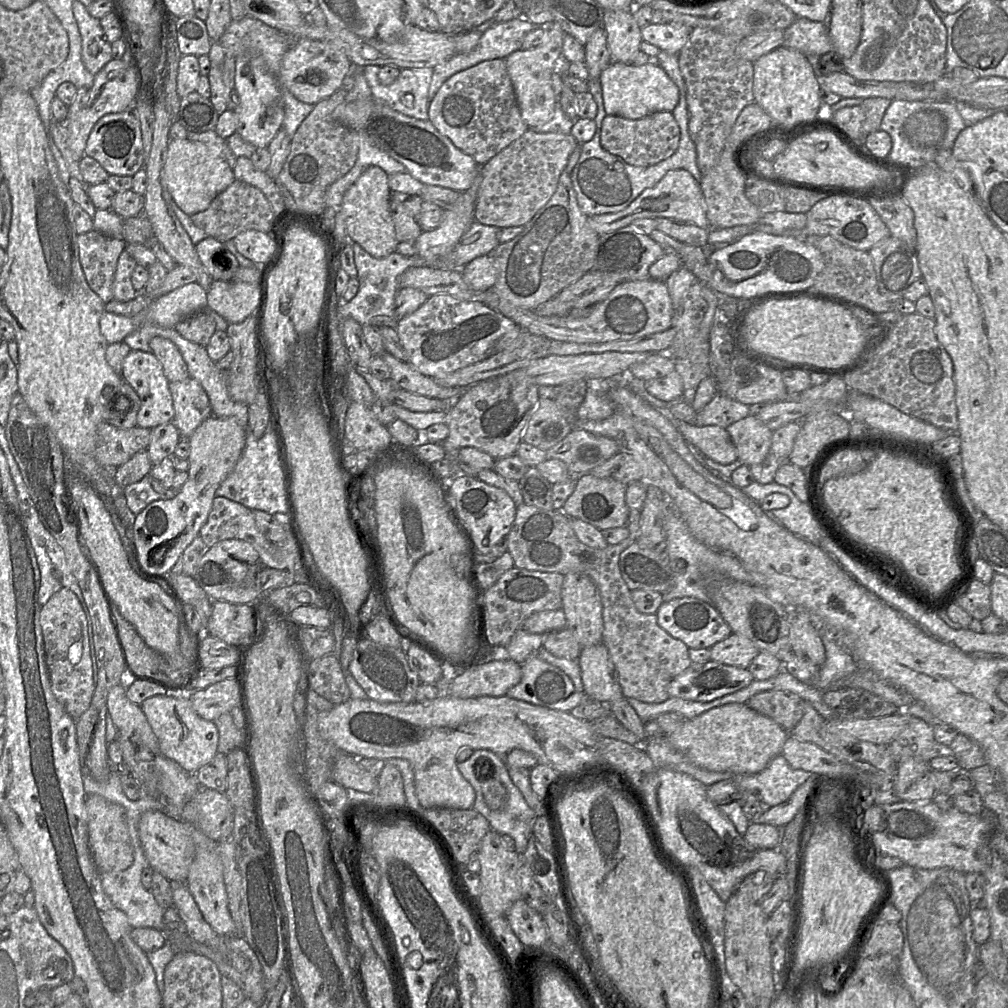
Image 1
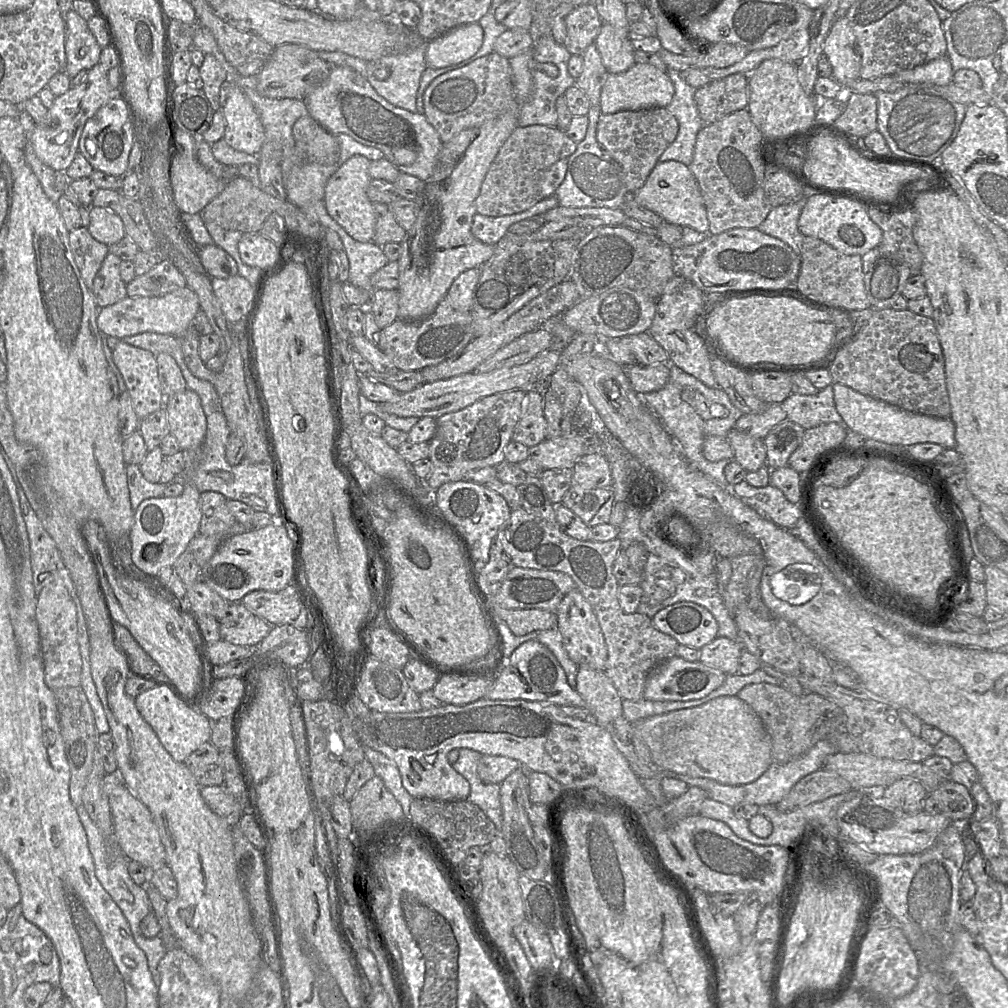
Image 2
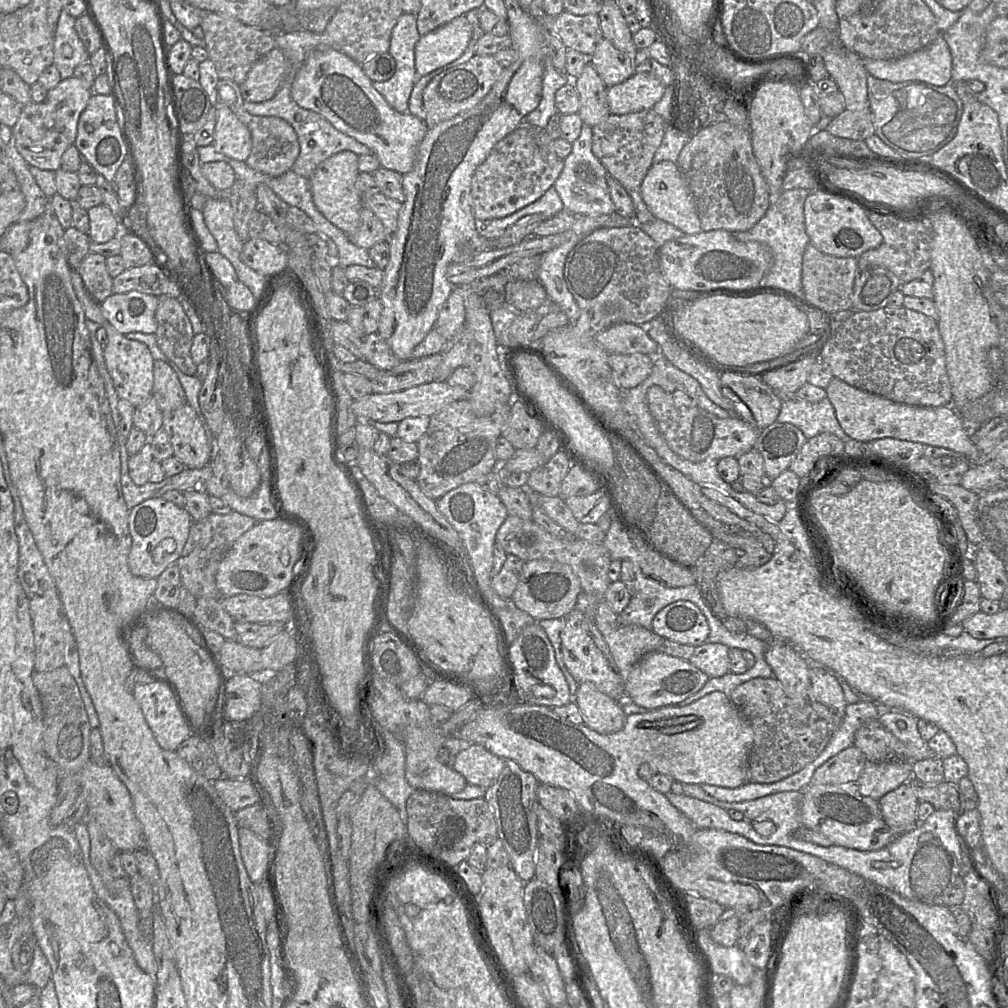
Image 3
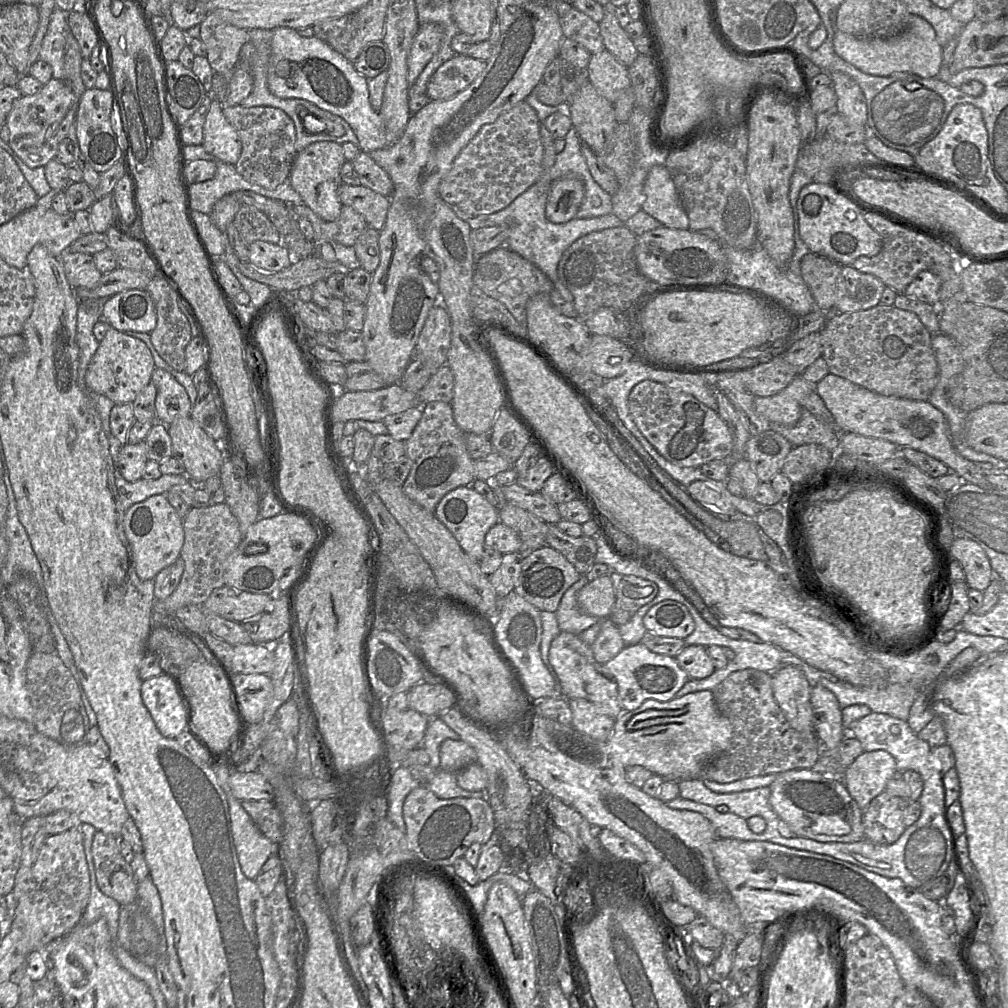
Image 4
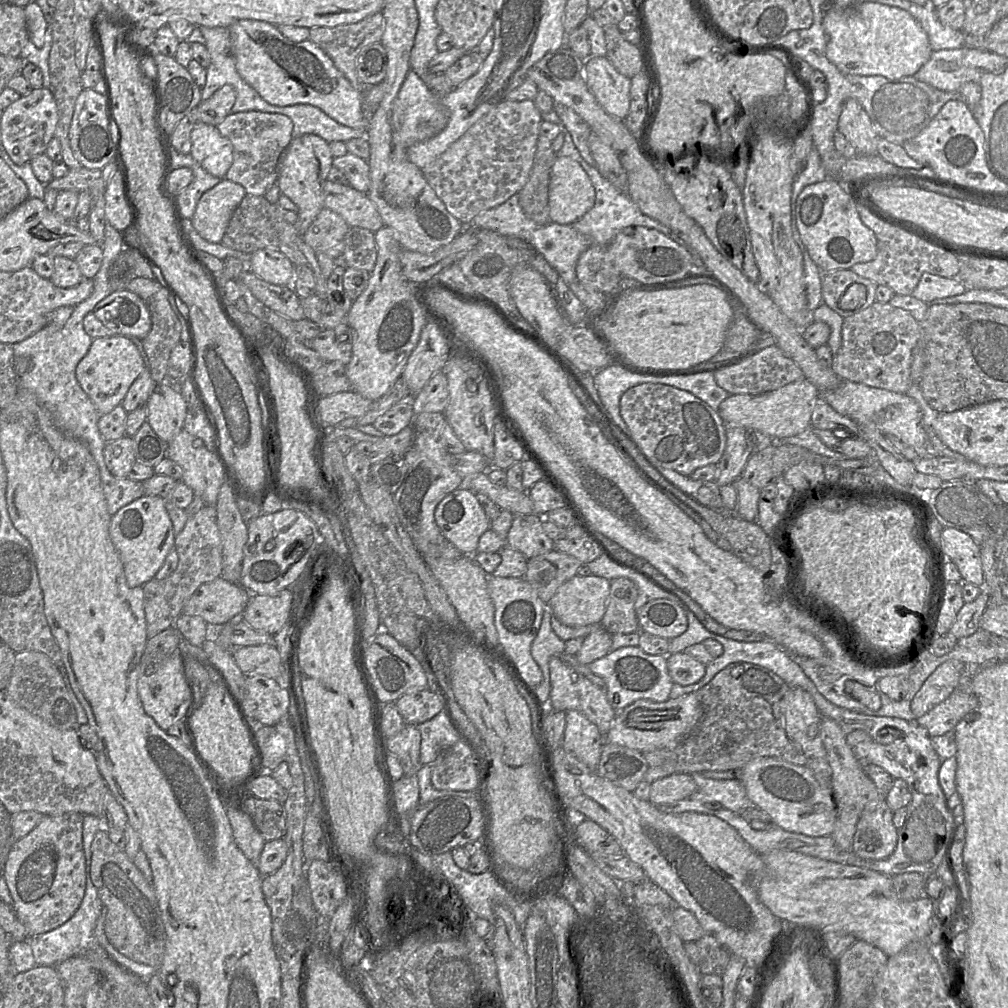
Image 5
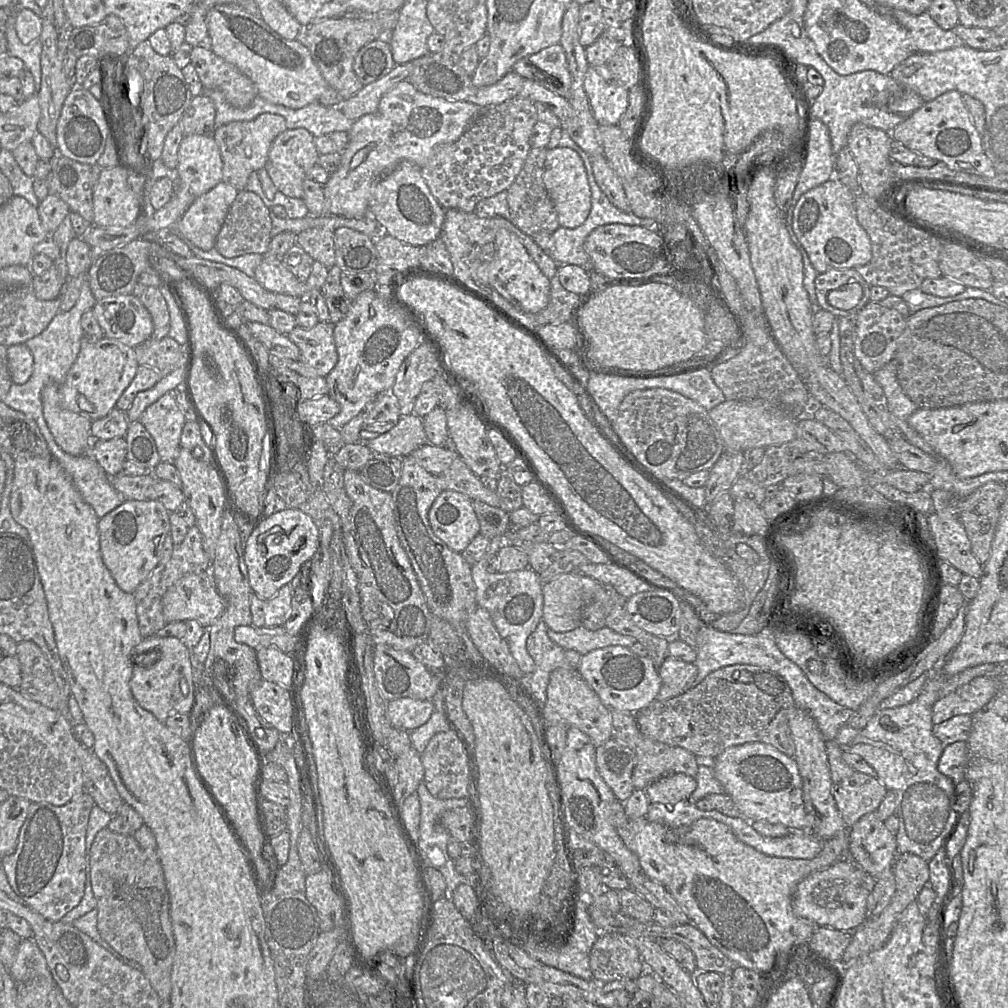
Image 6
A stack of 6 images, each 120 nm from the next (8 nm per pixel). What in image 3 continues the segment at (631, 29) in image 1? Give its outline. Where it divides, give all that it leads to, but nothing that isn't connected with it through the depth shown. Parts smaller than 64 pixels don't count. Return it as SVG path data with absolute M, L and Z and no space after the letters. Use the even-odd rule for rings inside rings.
M605 38L599 41L588 61L607 87L622 83L635 74L633 56L618 50Z

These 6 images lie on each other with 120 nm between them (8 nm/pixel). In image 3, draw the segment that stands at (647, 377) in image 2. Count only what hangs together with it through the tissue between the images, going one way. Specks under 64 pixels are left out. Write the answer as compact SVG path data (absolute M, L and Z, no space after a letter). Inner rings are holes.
M642 353L610 354L609 366L615 383L623 390L638 386L650 375L653 358Z

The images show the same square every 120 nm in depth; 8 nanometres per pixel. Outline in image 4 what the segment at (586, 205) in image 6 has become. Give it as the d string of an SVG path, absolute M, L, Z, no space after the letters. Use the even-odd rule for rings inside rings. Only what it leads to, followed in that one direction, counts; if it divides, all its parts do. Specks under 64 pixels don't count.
M562 177L554 180L546 203L547 219L555 224L563 224L576 218L584 196L585 188L580 179Z

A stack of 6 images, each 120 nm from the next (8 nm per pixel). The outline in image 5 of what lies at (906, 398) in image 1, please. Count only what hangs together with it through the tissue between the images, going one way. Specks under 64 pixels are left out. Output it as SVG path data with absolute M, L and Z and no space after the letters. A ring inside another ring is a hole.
M874 302L843 319L842 341L831 368L841 380L849 380L890 392L906 394L911 383L913 350L921 338L920 323L902 308Z

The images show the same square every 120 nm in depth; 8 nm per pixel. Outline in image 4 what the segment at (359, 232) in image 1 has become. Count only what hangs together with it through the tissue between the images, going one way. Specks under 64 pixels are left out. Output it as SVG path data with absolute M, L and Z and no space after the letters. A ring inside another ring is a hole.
M318 141L297 153L290 171L289 184L300 195L304 204L319 218L327 222L336 221L343 207L338 196L338 189L342 184L340 170L345 162L346 159L340 144Z

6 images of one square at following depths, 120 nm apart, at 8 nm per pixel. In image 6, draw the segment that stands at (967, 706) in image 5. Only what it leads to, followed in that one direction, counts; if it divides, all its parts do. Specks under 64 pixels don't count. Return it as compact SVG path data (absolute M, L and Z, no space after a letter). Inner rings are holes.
M977 677L935 702L932 722L939 725L957 715L972 715L987 705L998 690L996 677Z

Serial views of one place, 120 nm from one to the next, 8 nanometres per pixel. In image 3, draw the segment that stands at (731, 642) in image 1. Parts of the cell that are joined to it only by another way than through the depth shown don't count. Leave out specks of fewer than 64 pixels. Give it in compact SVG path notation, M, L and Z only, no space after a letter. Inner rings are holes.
M704 643L695 647L689 662L709 678L719 678L730 672L729 649L720 643Z

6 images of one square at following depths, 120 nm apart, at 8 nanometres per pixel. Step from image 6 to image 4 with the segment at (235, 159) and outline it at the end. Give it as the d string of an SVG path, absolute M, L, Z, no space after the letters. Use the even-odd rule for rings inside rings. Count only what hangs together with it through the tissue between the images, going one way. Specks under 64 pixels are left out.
M214 73L212 82L212 91L208 95L213 101L213 93L218 94L218 101L222 105L224 116L235 128L241 141L241 155L235 165L237 172L248 182L268 190L275 190L278 186L288 182L297 155L295 126L291 118L283 111L271 107L228 106L226 96L230 79Z

